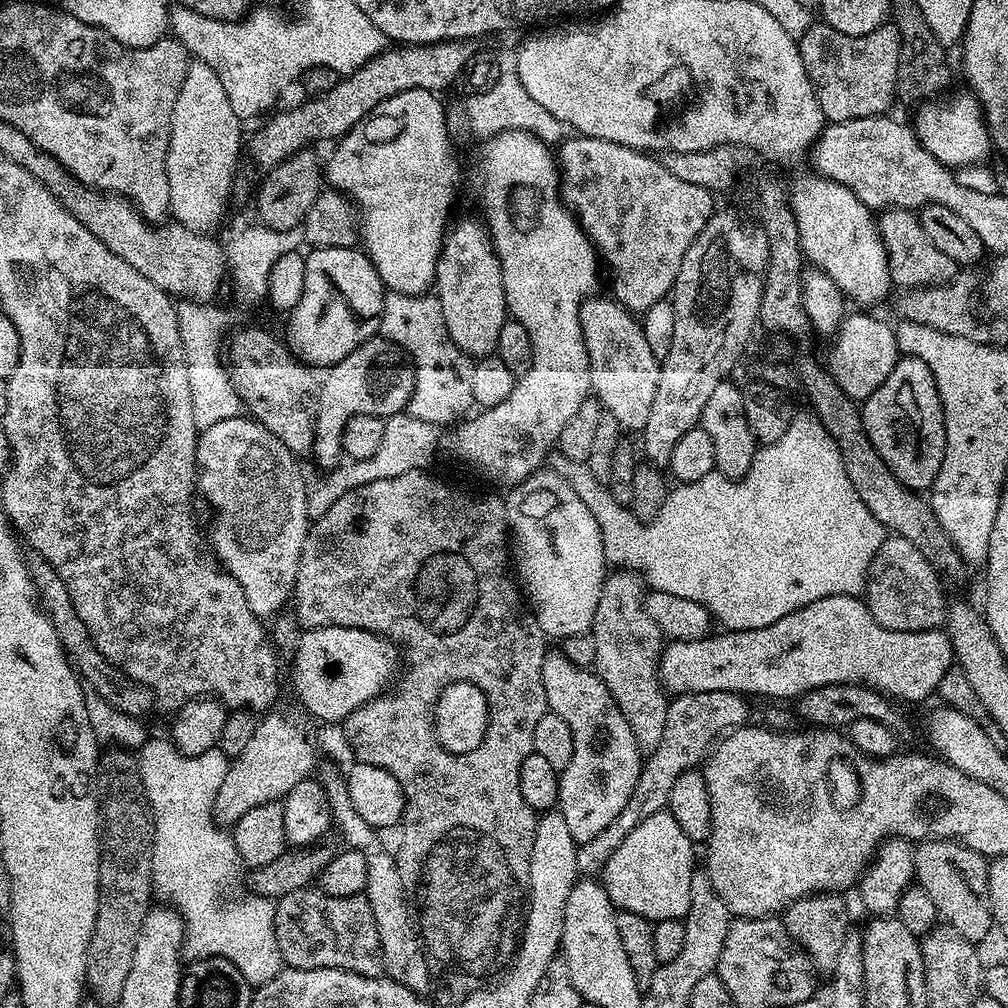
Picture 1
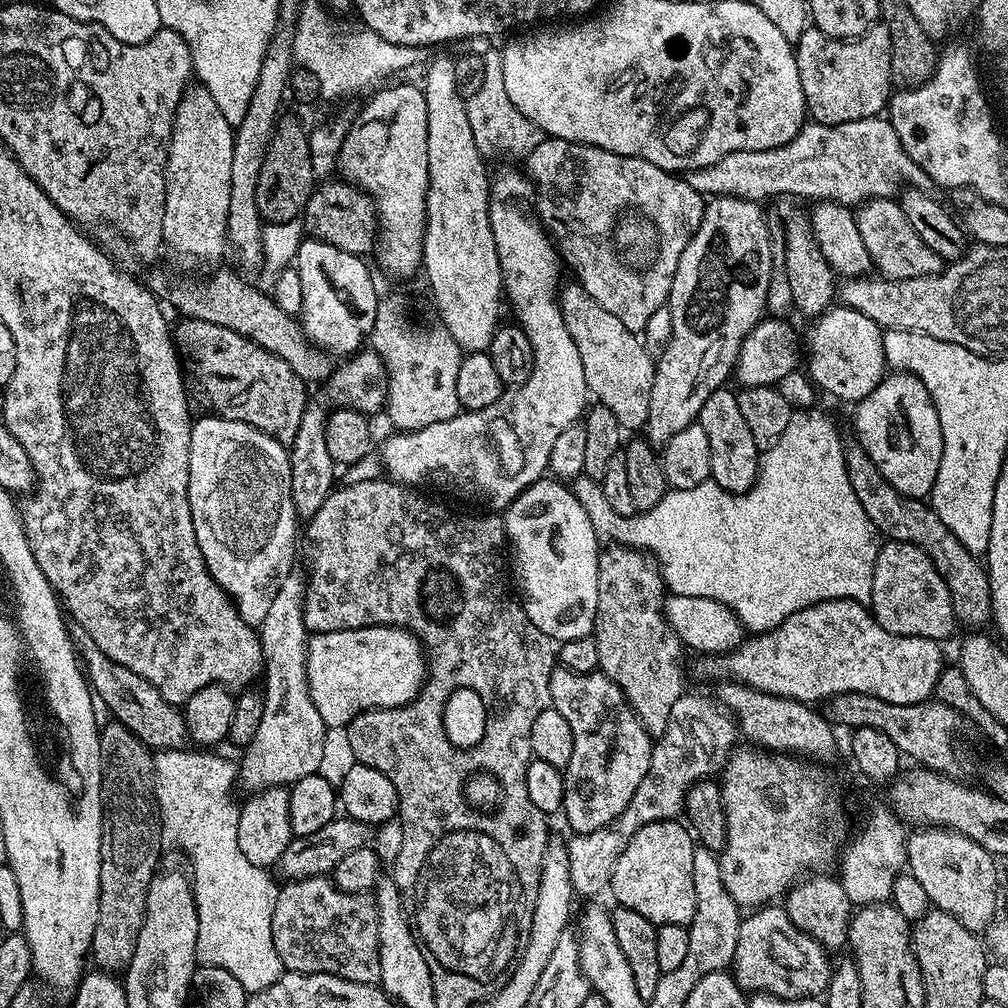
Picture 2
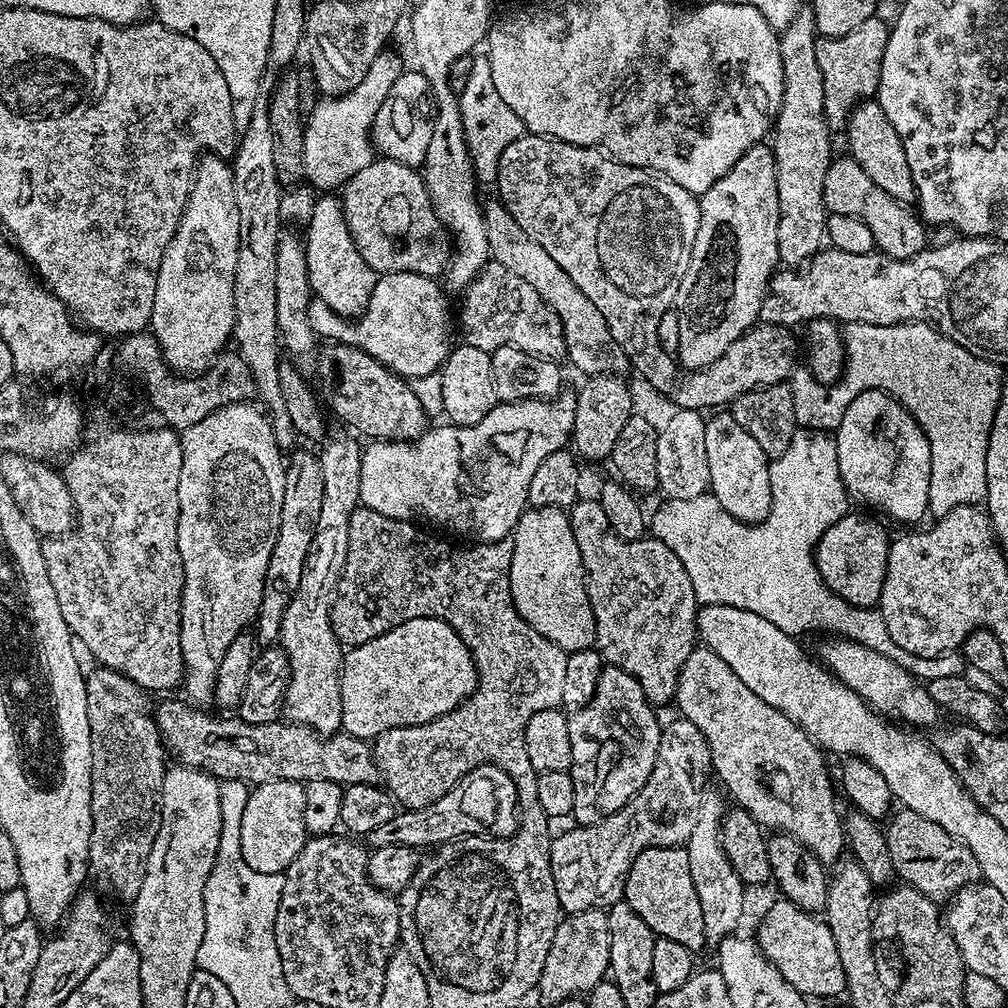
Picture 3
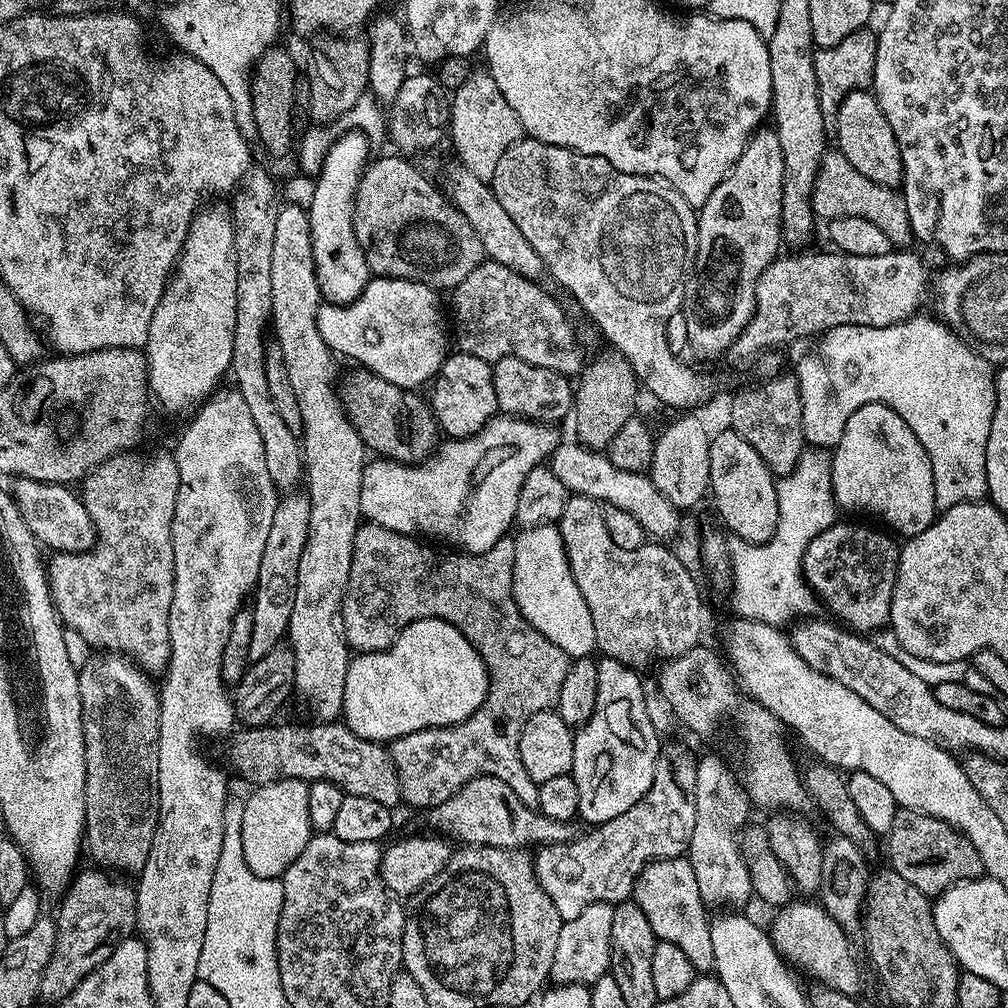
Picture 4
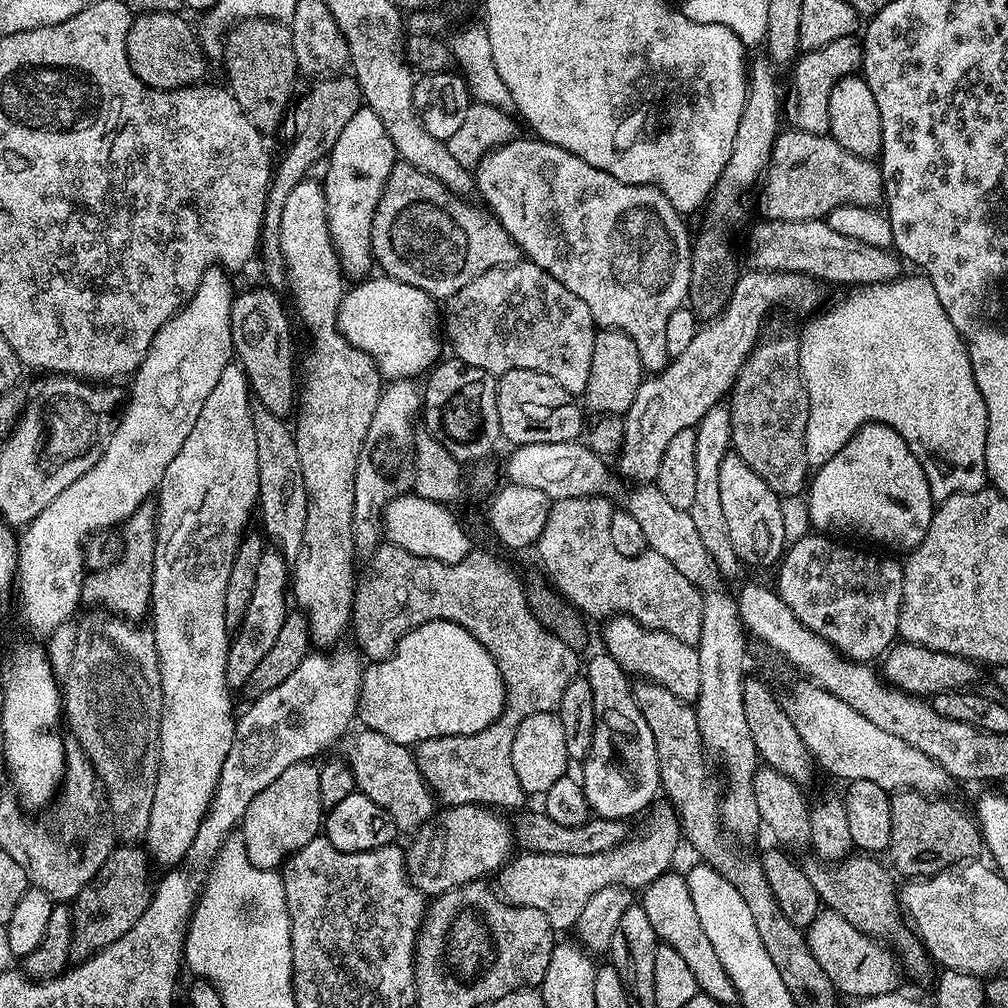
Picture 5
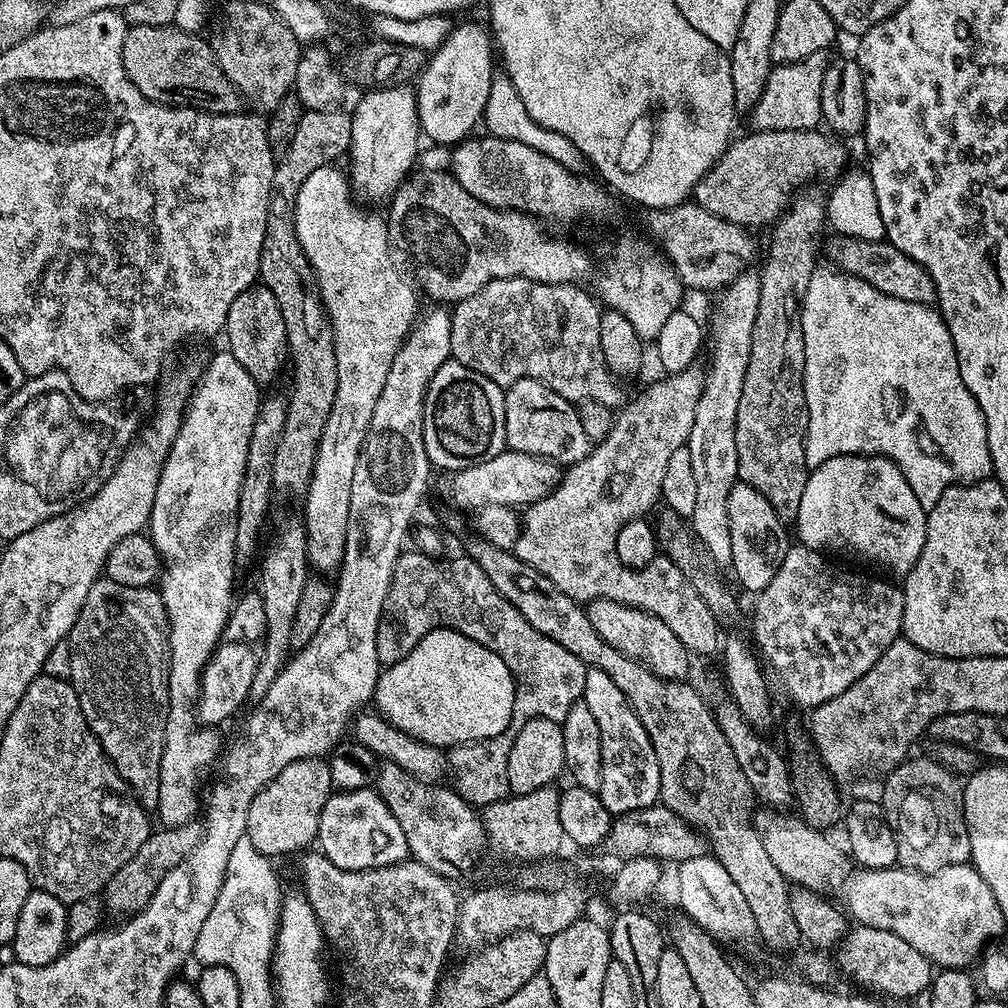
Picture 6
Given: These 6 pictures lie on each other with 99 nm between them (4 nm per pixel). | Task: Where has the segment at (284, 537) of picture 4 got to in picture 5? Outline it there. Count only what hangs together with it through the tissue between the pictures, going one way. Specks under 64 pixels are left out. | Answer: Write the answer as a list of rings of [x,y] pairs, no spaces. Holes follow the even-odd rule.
[[[265,550],[262,562],[258,566],[258,583],[254,586],[254,598],[250,600],[248,613],[244,616],[239,628],[235,629],[228,646],[226,658],[226,678],[232,690],[243,689],[248,683],[250,674],[266,658],[266,653],[274,646],[282,622],[290,611],[290,564],[283,552]],[[288,563],[288,564],[287,564]]]

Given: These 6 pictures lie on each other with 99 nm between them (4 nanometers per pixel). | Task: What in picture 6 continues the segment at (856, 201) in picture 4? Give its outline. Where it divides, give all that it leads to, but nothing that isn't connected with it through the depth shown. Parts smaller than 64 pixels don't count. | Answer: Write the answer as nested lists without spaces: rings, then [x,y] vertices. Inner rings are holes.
[[[752,130],[749,133],[741,140],[733,139],[716,165],[696,184],[694,203],[726,222],[771,226],[798,190],[811,182],[820,182],[816,180],[835,181],[845,171],[848,156],[839,144],[841,141],[827,140],[820,130]]]

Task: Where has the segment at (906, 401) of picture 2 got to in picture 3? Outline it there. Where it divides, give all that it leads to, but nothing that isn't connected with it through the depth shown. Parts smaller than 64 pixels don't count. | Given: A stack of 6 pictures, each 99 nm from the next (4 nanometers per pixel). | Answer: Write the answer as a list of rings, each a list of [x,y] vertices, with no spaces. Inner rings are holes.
[[[870,388],[858,394],[842,417],[842,422],[834,431],[836,437],[836,464],[840,467],[839,479],[853,497],[861,496],[868,504],[881,508],[896,520],[920,520],[929,511],[930,494],[930,442],[924,431],[908,409],[879,388]]]

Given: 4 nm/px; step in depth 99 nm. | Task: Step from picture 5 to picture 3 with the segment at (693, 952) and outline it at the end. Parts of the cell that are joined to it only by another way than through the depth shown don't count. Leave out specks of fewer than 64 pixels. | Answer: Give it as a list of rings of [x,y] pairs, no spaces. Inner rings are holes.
[[[687,847],[647,848],[637,854],[624,878],[622,900],[657,937],[674,938],[674,942],[682,942],[682,946],[693,950],[706,944],[702,910],[690,878]]]

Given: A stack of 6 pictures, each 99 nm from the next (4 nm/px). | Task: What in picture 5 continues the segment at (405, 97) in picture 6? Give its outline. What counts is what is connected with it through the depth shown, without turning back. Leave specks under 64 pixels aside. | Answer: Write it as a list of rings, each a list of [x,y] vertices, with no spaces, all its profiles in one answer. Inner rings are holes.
[[[361,106],[354,118],[346,122],[342,134],[338,134],[338,142],[334,142],[326,157],[328,169],[322,175],[322,183],[328,207],[328,229],[332,235],[332,245],[336,247],[336,257],[340,259],[340,267],[347,277],[364,278],[374,268],[372,223],[376,207],[390,178],[390,170],[397,163],[396,151],[388,135],[384,133],[378,114],[374,114],[374,110],[366,106]]]

